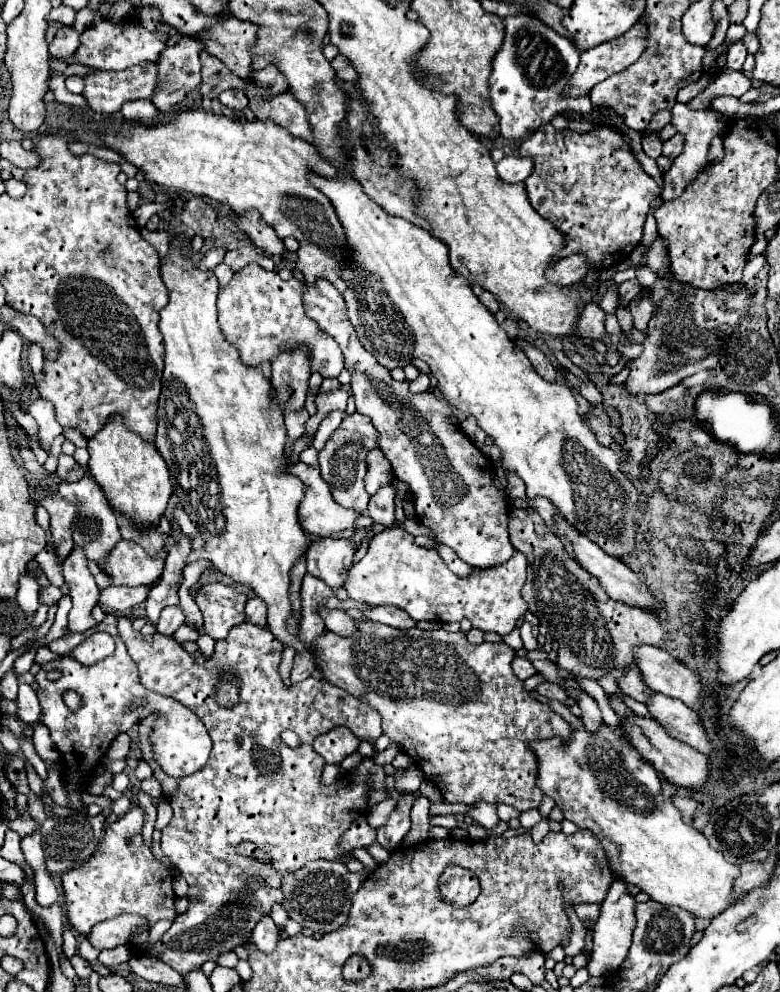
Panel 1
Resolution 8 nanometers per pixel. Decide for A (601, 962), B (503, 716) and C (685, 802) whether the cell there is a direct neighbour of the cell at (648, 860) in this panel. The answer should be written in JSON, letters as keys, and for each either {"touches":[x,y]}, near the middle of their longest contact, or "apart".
{"A":{"touches":[621,880]},"B":{"touches":[536,758]},"C":{"touches":[681,813]}}

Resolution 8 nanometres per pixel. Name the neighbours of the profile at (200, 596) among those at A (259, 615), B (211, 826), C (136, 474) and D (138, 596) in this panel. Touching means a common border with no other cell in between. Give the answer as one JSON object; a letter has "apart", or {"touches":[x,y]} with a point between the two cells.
{"A":{"touches":[245,611]},"B":{"touches":[229,630]},"C":"apart","D":"apart"}

